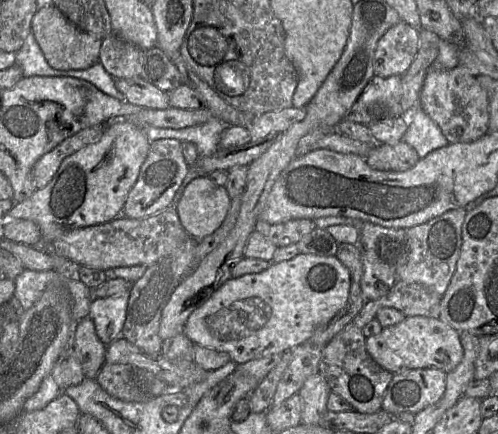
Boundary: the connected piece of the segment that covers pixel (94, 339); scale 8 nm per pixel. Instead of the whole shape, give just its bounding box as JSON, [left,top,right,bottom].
[68,315,106,379]

